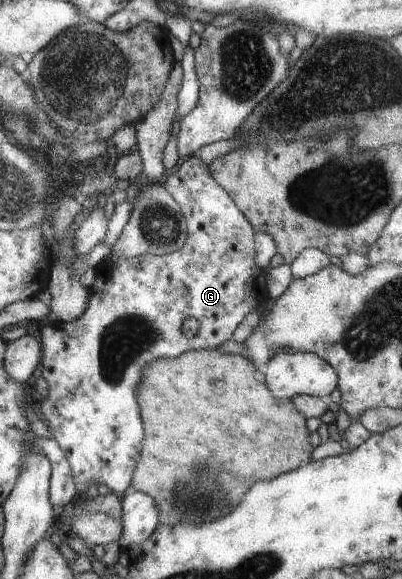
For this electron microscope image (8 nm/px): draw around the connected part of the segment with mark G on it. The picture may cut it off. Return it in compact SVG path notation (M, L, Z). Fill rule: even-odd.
M197 154L180 160L178 164L178 169L168 175L163 185L170 197L176 201L187 223L187 237L184 246L181 246L177 251L160 256L143 254L128 259L108 259L98 268L95 281L89 287L91 292L88 305L80 317L70 322L47 323L45 326L39 327L41 333L41 364L37 375L46 380L48 395L46 398L39 399L37 415L45 424L50 438L64 449L65 456L68 457L70 473L72 473L74 487L77 491L76 498L84 496L86 489L91 485L97 485L97 487L98 485L105 485L113 494L119 496L122 496L128 490L132 482L134 467L137 466L137 460L140 458L141 448L145 442L140 405L137 403L137 395L140 393L145 367L149 366L154 359L178 358L178 355L185 354L186 351L217 348L231 339L237 325L252 309L260 310L269 299L265 270L257 265L256 249L253 247L253 236L256 233L253 231L252 225L242 215L228 193L213 179L209 168L202 163ZM188 317L194 318L199 323L197 332L192 339L185 337L182 333L182 322Z

